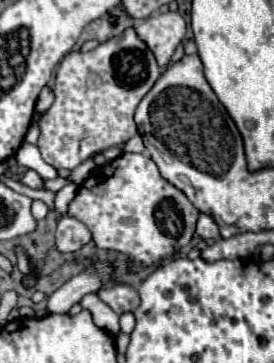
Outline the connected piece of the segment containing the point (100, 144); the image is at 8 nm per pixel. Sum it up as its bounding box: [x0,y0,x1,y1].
[37,28,161,170]

